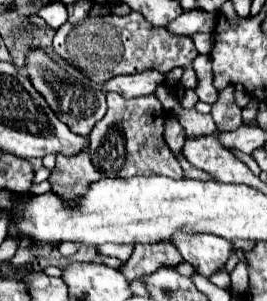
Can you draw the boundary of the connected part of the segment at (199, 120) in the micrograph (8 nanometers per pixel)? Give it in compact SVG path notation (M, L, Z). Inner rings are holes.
M171 96L165 98L165 100L159 100L159 102L165 106L167 112L171 112L171 114L177 116L179 124L185 128L185 134L187 134L189 138L207 136L207 134L217 132L217 126L215 126L215 122L213 122L211 114L201 114L201 112L197 112L195 108L183 108L183 106L179 104L179 100L175 100L175 98L171 98Z

